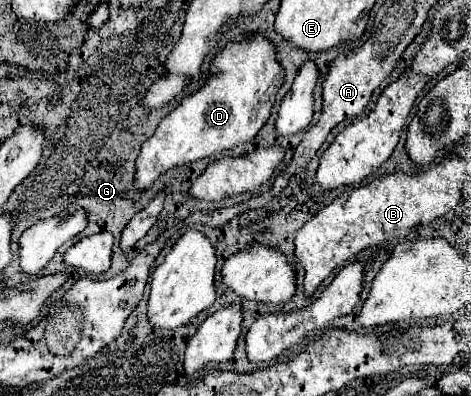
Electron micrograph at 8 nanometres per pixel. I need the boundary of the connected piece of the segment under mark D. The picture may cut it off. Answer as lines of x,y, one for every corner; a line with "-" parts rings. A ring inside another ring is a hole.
256,33
246,41
226,45
210,65
208,83
170,111
158,125
156,133
142,143
142,151
136,159
136,191
150,189
162,173
174,167
252,143
268,121
282,83
284,71
274,59
274,45
266,37

